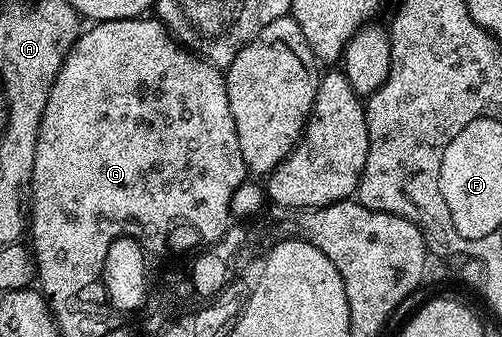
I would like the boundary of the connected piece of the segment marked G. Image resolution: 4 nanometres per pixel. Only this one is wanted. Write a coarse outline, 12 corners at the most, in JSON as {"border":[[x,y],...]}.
{"border":[[93,22],[38,129],[30,250],[67,312],[122,235],[230,230],[226,75]]}

